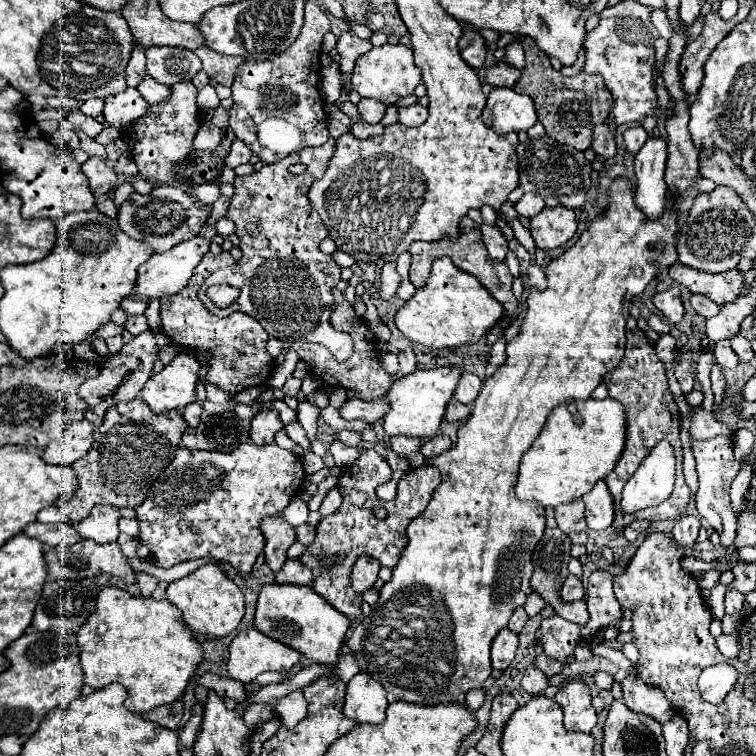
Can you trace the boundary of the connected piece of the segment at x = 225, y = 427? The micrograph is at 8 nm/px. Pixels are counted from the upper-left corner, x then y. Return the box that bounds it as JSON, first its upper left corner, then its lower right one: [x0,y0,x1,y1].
[183,412,249,452]

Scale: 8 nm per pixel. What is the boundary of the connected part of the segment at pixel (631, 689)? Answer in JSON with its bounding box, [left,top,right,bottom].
[623,674,675,724]

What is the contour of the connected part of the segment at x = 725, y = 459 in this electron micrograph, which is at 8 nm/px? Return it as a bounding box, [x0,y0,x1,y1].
[691,436,741,548]

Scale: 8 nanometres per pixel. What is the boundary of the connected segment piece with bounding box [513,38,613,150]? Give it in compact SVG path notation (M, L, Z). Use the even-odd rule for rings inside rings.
M523 38L521 44L525 48L527 66L513 90L533 98L539 122L545 126L547 136L561 144L569 144L577 150L587 150L593 142L593 128L607 120L613 106L611 92L607 90L603 78L585 72L579 72L573 78L563 78L561 72L549 66L549 58L541 56L541 52L535 50L535 42L531 38ZM535 54L539 56L535 58Z

